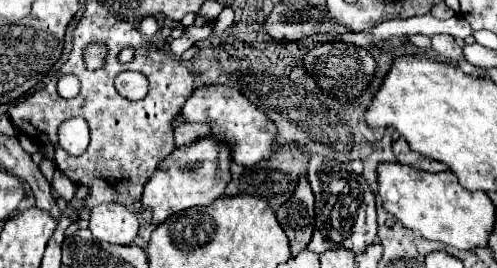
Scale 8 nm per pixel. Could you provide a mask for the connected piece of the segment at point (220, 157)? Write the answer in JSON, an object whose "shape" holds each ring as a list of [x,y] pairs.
{"shape":[[[214,136],[196,140],[186,146],[178,146],[168,158],[160,162],[142,192],[142,206],[152,210],[150,224],[158,226],[168,216],[188,210],[192,206],[210,206],[222,196],[226,184],[230,182],[230,150],[224,142],[216,142]]]}

